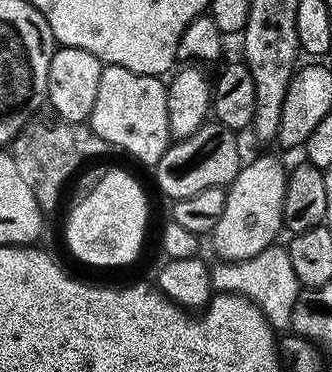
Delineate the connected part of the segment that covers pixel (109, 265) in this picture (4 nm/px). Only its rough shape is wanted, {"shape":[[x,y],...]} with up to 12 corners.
{"shape":[[111,169],[63,229],[83,265],[131,265],[147,237],[139,181]]}

